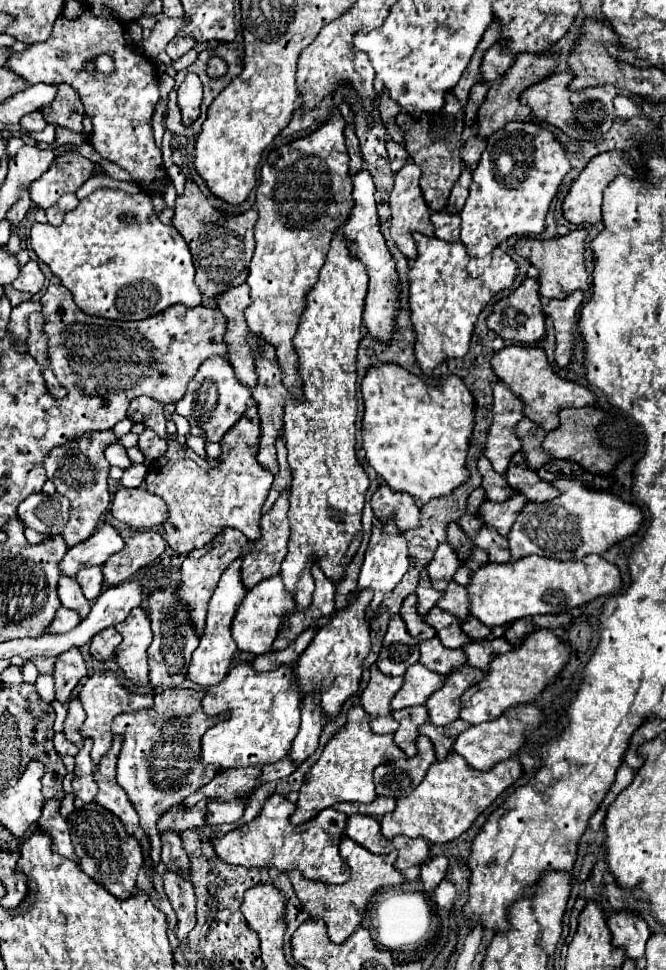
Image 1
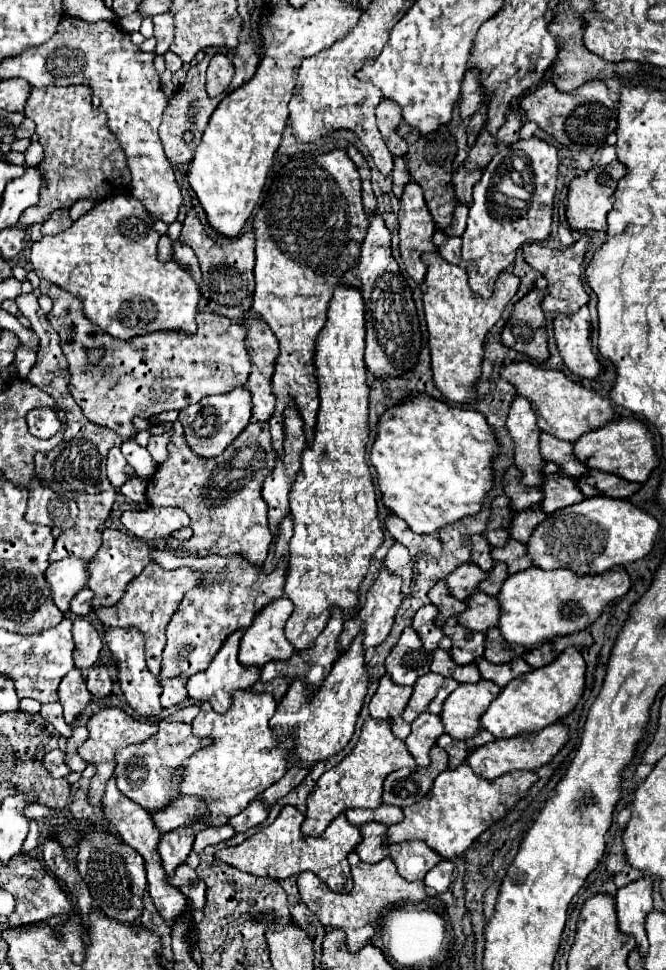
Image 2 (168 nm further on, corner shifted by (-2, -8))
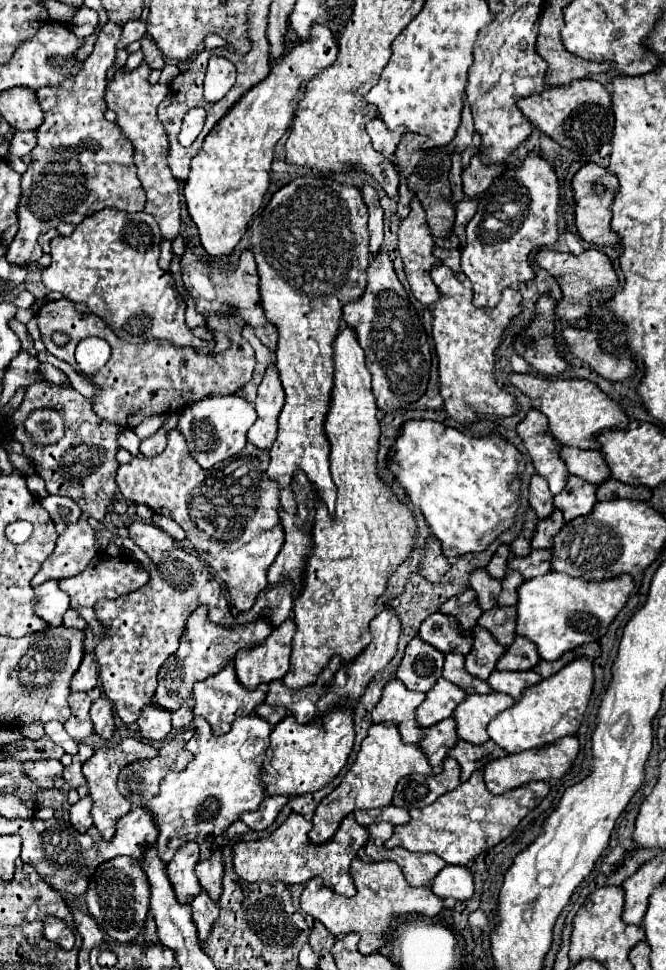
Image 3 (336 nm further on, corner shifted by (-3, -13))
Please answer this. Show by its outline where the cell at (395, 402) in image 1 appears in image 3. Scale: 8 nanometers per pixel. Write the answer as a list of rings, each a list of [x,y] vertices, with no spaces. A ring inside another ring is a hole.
[[[412,419],[400,427],[400,435],[390,449],[388,471],[404,487],[410,505],[424,515],[432,535],[442,543],[442,553],[446,557],[460,557],[464,553],[484,551],[502,531],[514,523],[520,489],[520,485],[516,485],[514,495],[514,475],[518,473],[518,465],[520,473],[524,471],[524,461],[524,455],[518,453],[518,449],[514,449],[514,445],[498,433],[476,437],[436,421]]]

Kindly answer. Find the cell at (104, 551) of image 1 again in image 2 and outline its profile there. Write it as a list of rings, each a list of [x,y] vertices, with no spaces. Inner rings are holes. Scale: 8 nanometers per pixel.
[[[65,558],[61,562],[51,564],[43,576],[49,582],[51,598],[53,598],[55,606],[61,612],[67,612],[71,598],[79,590],[83,590],[83,586],[87,584],[87,578],[89,578],[87,562],[79,560],[79,558]]]

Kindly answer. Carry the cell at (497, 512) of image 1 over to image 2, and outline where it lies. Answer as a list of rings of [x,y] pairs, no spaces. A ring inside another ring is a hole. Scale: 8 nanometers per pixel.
[[[535,504],[523,512],[517,512],[511,524],[511,538],[519,542],[527,542],[527,538],[531,538],[531,530],[535,530],[535,526],[543,522],[543,518],[547,518],[547,514],[541,510],[541,504]]]

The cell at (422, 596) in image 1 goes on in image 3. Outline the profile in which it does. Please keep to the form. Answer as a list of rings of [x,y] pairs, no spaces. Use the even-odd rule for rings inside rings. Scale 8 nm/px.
[[[466,589],[466,591],[462,591],[460,595],[448,599],[448,601],[440,607],[440,613],[454,617],[454,619],[458,621],[458,627],[460,627],[462,631],[464,631],[464,629],[470,631],[470,629],[476,625],[478,617],[482,615],[482,609],[480,609],[478,603],[476,603],[474,591],[472,591],[472,589]]]

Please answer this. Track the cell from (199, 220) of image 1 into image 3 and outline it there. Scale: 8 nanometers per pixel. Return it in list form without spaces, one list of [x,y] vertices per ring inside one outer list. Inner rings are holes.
[[[186,249],[180,261],[180,271],[182,271],[182,281],[186,285],[186,289],[192,293],[192,297],[196,299],[196,309],[200,315],[236,315],[240,311],[240,317],[254,329],[256,337],[270,349],[276,349],[276,341],[278,341],[278,331],[272,323],[268,323],[268,319],[264,317],[262,305],[260,305],[260,295],[258,295],[258,273],[256,273],[256,263],[254,263],[254,255],[250,249],[246,249],[240,259],[238,265],[234,265],[232,269],[222,269],[222,267],[214,267],[208,265],[204,261],[200,261],[192,249]]]

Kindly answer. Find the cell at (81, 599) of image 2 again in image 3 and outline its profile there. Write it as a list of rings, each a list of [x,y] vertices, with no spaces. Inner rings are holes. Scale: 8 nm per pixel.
[[[68,609],[64,615],[64,625],[66,627],[76,627],[76,629],[86,629],[86,621],[80,617],[76,609]]]

